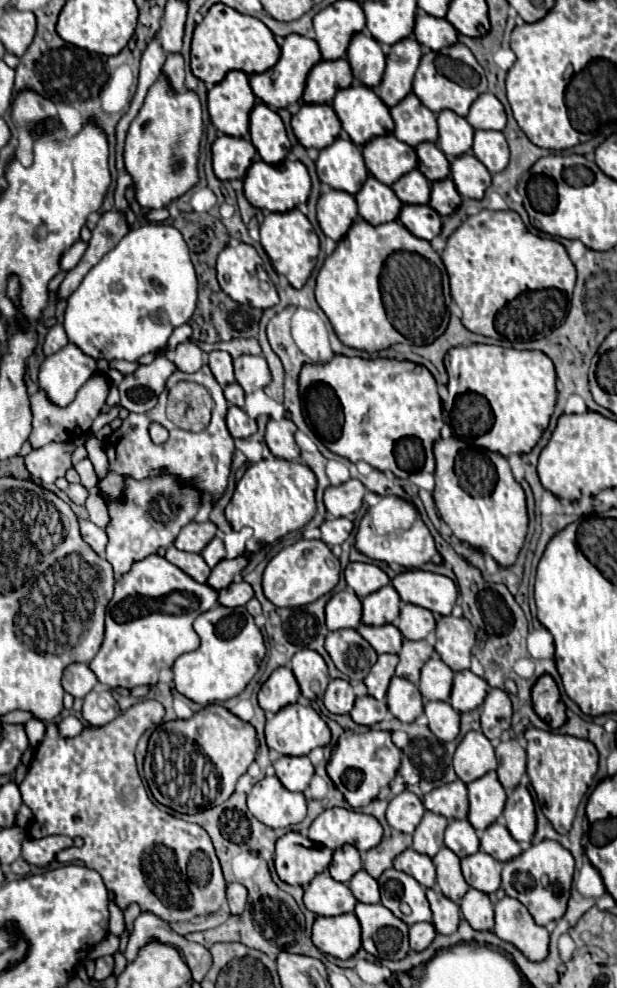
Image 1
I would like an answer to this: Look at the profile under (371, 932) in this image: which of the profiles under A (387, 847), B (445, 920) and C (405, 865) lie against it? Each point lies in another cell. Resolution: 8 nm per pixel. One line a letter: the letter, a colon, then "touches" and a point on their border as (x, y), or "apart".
A: apart
B: apart
C: apart

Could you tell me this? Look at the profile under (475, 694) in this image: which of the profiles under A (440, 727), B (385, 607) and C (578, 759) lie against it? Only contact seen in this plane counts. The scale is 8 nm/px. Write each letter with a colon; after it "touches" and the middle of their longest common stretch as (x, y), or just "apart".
A: touches (454, 708)
B: apart
C: apart

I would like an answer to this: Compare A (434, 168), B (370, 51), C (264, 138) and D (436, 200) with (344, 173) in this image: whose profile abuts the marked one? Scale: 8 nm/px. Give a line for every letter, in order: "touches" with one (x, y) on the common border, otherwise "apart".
A: apart
B: apart
C: apart
D: apart

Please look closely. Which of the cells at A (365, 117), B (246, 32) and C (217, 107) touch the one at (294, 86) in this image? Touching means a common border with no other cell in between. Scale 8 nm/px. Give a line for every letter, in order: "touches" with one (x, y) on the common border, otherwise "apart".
A: apart
B: touches (271, 67)
C: touches (251, 89)

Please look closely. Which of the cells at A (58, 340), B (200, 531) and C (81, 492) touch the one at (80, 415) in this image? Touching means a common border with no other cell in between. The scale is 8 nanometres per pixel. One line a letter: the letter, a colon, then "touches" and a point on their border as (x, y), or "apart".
A: apart
B: apart
C: apart

